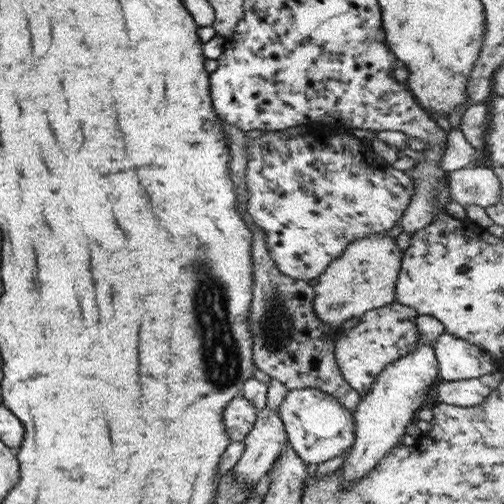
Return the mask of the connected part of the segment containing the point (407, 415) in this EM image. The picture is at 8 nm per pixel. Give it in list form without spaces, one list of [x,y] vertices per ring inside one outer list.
[[[417,315],[414,323],[419,331],[417,350],[405,354],[377,374],[369,392],[360,398],[352,412],[354,441],[339,469],[341,486],[345,488],[351,486],[357,478],[363,478],[393,446],[400,444],[402,436],[406,434],[405,426],[415,421],[427,391],[438,381],[433,341],[444,332],[444,326],[436,318],[427,315]]]

